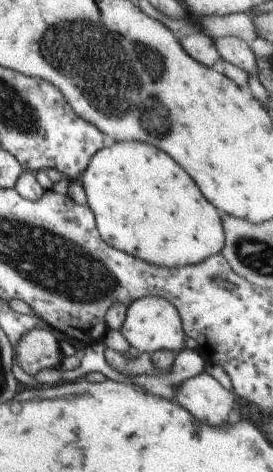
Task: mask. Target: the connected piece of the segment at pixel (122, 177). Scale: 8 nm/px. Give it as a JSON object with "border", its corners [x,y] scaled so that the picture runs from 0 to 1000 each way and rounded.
{"border":[[[429,301],[410,311],[377,311],[337,337],[319,354],[319,360],[289,377],[286,386],[311,400],[319,411],[319,434],[337,445],[352,466],[352,481],[366,502],[403,523],[421,530],[451,532],[484,544],[516,549],[535,557],[553,557],[597,568],[670,568],[707,564],[755,553],[766,544],[802,538],[821,523],[828,504],[821,498],[810,451],[780,432],[736,411],[729,396],[707,386],[707,379],[656,354],[656,350],[612,331],[612,324],[571,316],[546,303],[520,301]]]}

